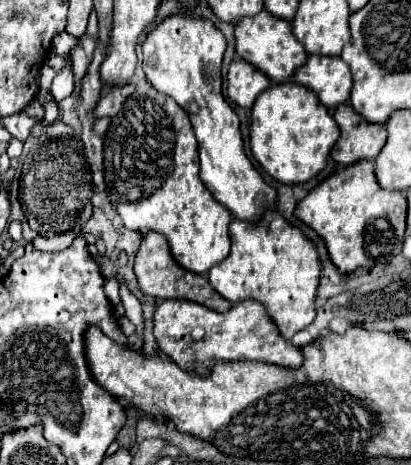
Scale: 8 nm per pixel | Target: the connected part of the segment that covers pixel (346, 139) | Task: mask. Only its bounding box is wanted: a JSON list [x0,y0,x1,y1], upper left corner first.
[332,104,386,166]

